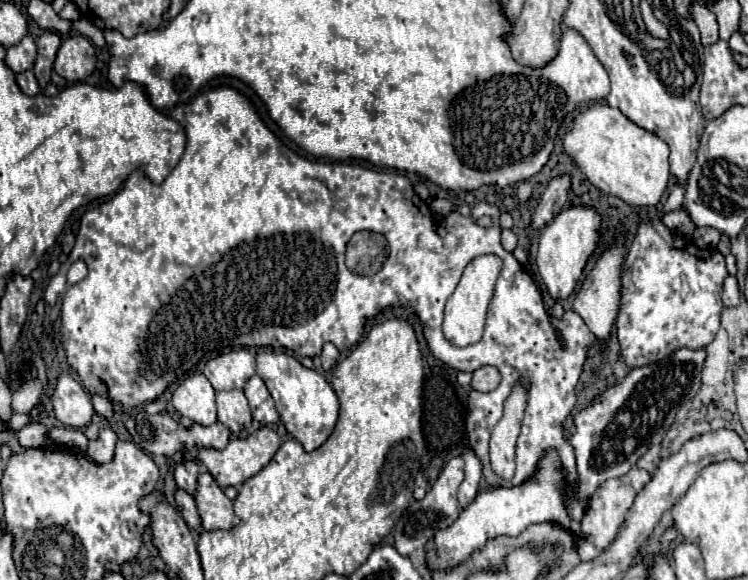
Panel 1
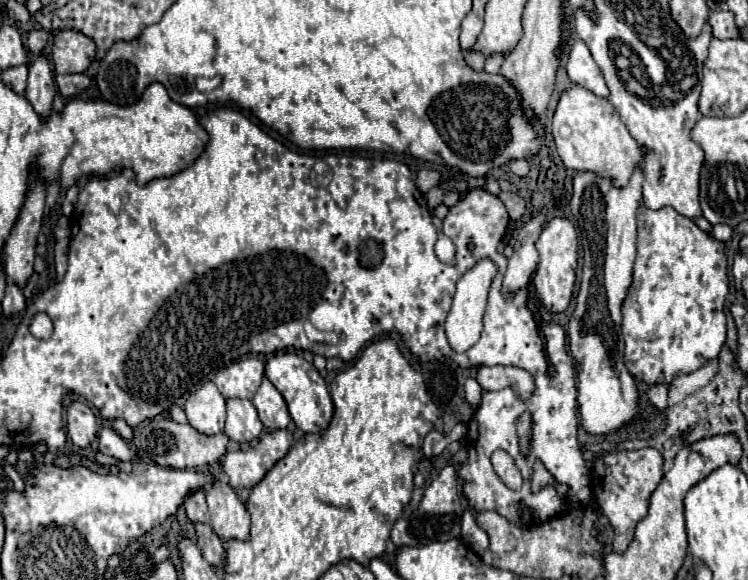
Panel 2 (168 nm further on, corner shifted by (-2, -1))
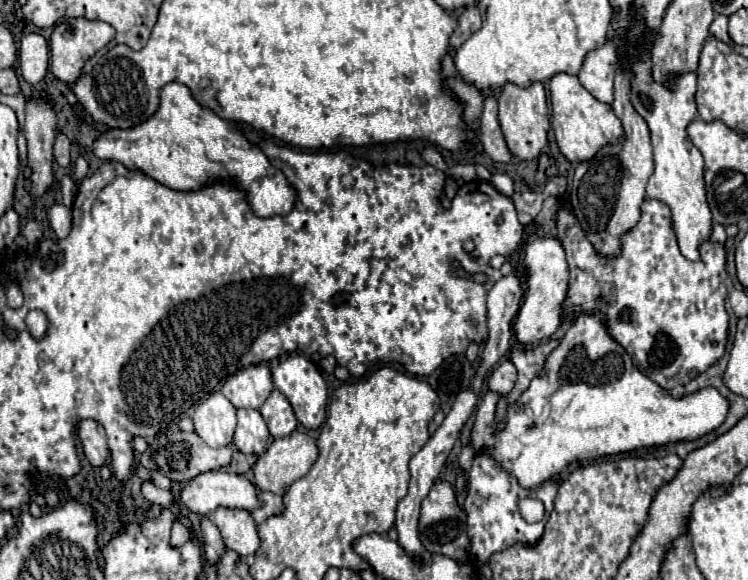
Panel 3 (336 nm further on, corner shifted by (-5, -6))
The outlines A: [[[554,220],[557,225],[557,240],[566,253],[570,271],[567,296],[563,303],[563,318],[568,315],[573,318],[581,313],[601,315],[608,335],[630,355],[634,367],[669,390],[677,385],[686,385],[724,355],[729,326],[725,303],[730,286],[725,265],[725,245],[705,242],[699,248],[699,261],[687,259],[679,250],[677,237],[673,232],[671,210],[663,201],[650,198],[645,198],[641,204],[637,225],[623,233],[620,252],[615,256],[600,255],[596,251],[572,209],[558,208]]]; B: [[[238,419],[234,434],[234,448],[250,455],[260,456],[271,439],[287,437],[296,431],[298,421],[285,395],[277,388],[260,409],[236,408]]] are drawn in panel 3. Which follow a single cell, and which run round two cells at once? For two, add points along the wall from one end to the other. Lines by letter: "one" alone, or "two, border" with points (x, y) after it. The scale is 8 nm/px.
A: one
B: two, border (258, 409), (265, 424), (271, 438)

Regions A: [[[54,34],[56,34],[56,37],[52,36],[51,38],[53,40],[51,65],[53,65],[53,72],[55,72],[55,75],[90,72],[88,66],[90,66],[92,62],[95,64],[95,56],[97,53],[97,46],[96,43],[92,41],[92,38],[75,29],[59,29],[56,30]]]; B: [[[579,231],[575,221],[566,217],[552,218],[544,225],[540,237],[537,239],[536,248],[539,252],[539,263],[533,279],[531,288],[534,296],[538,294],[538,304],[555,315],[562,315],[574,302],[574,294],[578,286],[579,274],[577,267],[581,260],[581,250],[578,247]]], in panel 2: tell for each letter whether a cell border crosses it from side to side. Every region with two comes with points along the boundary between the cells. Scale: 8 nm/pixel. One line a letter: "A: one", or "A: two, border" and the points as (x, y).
A: one
B: one

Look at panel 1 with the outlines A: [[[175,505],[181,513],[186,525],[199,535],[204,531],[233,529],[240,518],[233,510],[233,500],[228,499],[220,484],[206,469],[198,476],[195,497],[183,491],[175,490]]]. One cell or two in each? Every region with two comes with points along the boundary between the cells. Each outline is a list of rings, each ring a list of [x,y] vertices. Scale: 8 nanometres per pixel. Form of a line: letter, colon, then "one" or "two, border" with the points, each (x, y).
A: two, border (195, 497), (196, 510), (203, 529)

